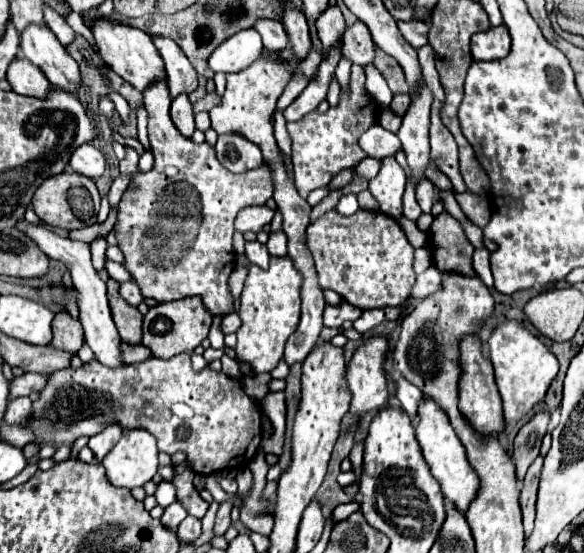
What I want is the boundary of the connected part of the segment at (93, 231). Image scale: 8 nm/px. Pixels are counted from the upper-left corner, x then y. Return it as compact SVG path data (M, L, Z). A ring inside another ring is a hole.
M116 209L110 211L108 219L100 225L90 225L86 229L76 229L76 231L70 231L70 239L78 239L78 241L84 241L84 243L92 243L94 239L98 237L108 237L108 233L112 231L116 223Z

